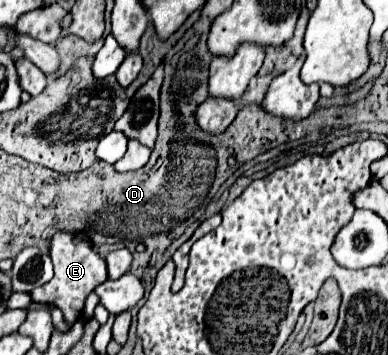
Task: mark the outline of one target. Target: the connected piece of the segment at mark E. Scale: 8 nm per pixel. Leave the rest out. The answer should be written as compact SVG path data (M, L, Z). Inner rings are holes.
M60 232L54 236L52 246L50 246L50 256L54 262L54 278L44 286L34 288L30 292L30 296L34 302L52 302L54 306L58 306L62 310L66 322L74 324L82 314L86 296L98 284L108 280L104 258L92 250L90 242L84 236L78 236L78 234L74 236L74 234L66 234L66 232Z

